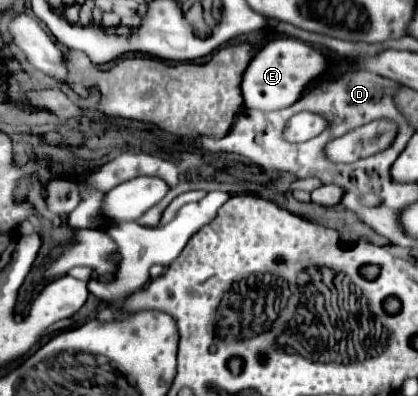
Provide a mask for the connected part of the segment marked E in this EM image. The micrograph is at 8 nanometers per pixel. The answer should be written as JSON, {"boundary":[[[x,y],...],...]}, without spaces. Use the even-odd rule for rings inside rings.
{"boundary":[[[275,38],[251,58],[247,72],[243,72],[241,80],[243,102],[247,108],[257,108],[257,110],[287,108],[295,100],[299,100],[305,86],[315,78],[319,78],[325,70],[327,70],[327,60],[319,50],[295,38]]]}

